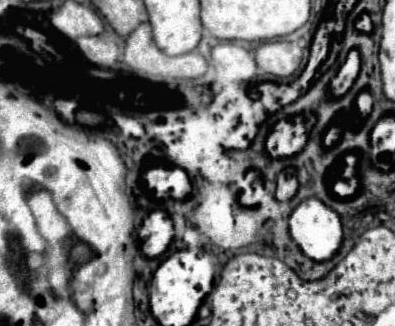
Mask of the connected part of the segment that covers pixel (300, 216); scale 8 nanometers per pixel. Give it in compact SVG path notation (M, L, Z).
M306 198L290 216L290 236L314 262L330 260L342 244L338 214L318 198Z

